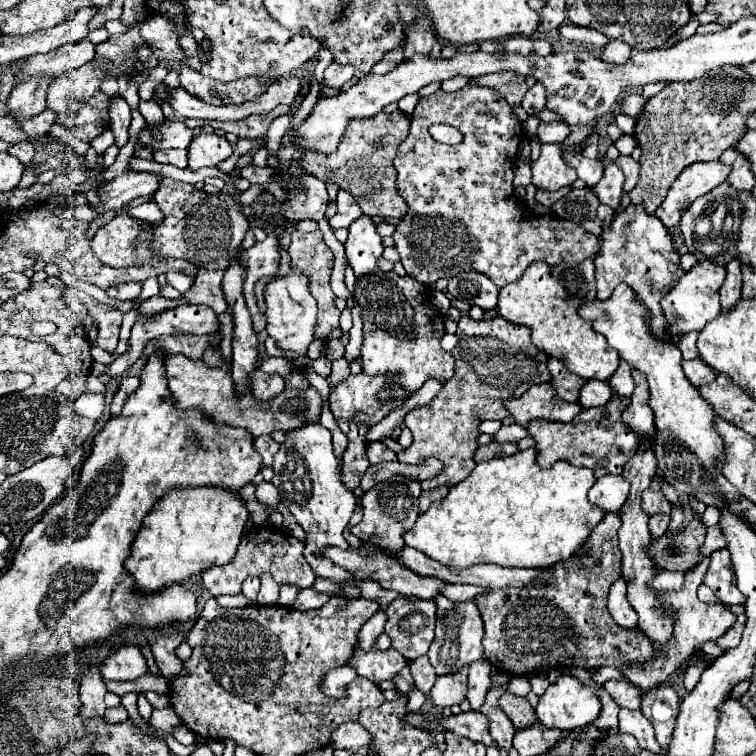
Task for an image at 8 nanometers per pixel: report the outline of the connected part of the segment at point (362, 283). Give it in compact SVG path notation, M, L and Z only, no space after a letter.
M378 271L378 273L372 273L372 277L368 275L368 277L358 277L358 279L356 279L354 299L356 299L356 303L362 307L362 321L364 321L364 345L362 345L362 351L360 351L362 361L364 361L364 373L368 373L368 375L378 375L378 373L400 373L400 375L402 375L402 385L406 387L408 393L418 391L418 389L424 385L424 381L426 381L428 377L438 377L438 379L442 379L442 381L448 381L448 379L452 377L452 373L454 373L454 357L452 357L448 351L444 351L444 349L440 347L440 339L442 339L442 335L444 335L444 323L442 323L440 313L436 311L436 307L434 307L432 301L430 301L430 295L428 295L430 287L434 287L434 285L424 285L424 283L420 283L420 281L416 281L414 277L408 277L408 275L400 277L400 275L396 275L394 271L388 271L388 273L380 273L380 271Z

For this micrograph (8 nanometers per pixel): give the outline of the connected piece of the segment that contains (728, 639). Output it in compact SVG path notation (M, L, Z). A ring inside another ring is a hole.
M738 615L736 617L736 623L728 629L728 633L724 633L718 641L716 641L716 645L718 647L722 647L722 649L732 649L732 647L736 647L738 643L740 643L740 635L742 635L742 629L744 629L744 615Z

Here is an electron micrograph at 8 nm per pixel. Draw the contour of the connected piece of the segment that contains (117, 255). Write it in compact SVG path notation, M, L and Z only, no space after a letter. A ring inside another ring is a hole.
M126 213L116 215L110 223L102 225L90 241L94 255L108 267L132 267L132 243L144 233L144 223L146 221Z

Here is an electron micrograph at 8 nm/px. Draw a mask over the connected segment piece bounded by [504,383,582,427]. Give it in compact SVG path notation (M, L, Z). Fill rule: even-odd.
M540 383L528 389L524 395L516 399L508 399L504 407L516 419L518 425L528 425L532 419L546 421L572 421L576 413L582 411L578 403L562 401L550 383Z

